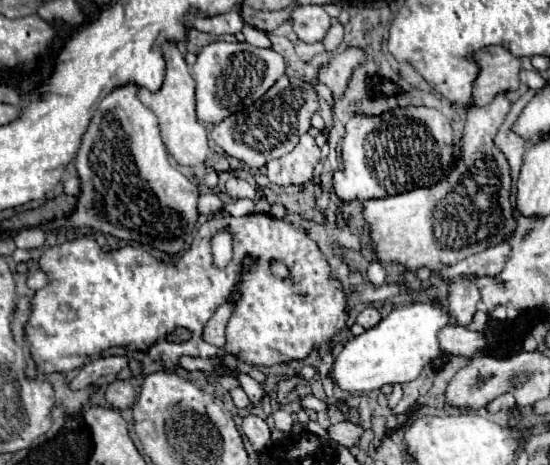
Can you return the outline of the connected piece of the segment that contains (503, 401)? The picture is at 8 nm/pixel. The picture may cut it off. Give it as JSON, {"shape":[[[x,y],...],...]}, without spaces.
{"shape":[[[500,395],[500,397],[496,399],[496,403],[488,405],[488,409],[490,409],[492,413],[496,413],[496,411],[506,411],[506,409],[512,409],[512,407],[514,407],[514,397],[512,397],[512,395]]]}

